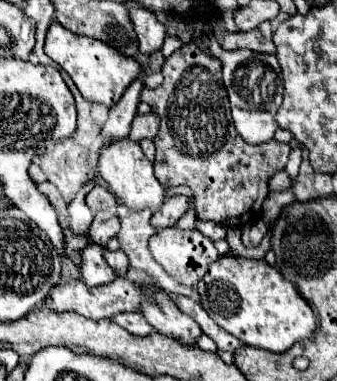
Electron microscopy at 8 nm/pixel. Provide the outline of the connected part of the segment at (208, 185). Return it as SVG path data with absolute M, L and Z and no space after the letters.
M184 44L168 56L162 74L162 86L140 92L140 102L146 102L160 116L158 134L154 136L156 178L166 188L192 188L200 220L212 220L230 228L250 224L260 216L262 202L268 196L268 180L274 172L286 168L292 148L276 140L250 146L238 136L222 84L220 60L200 52L196 44Z

